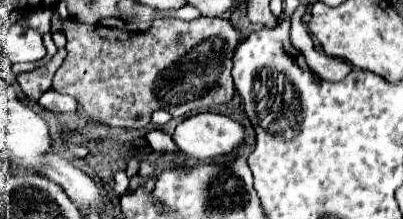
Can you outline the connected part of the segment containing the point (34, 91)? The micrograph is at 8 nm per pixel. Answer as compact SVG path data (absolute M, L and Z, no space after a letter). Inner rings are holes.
M58 49L58 53L52 57L52 61L48 65L42 65L42 67L30 71L30 73L22 73L22 75L16 77L18 83L20 83L20 87L22 87L22 91L24 91L24 95L30 101L38 103L40 101L40 95L44 95L46 89L50 89L52 75L62 65L64 57L66 57L66 51L64 49Z

